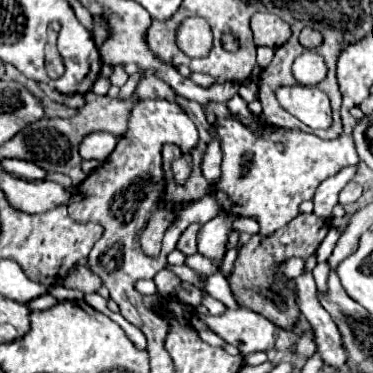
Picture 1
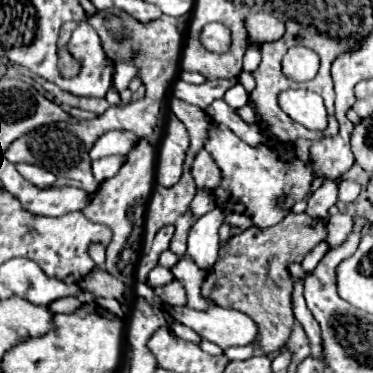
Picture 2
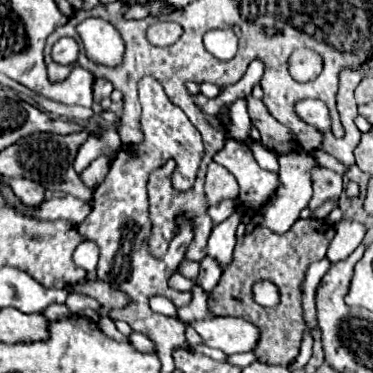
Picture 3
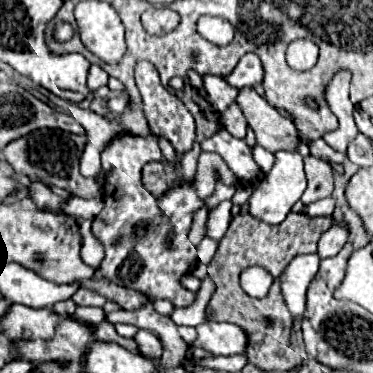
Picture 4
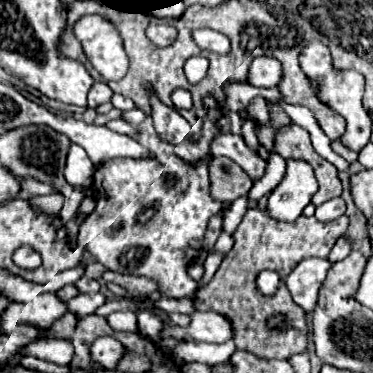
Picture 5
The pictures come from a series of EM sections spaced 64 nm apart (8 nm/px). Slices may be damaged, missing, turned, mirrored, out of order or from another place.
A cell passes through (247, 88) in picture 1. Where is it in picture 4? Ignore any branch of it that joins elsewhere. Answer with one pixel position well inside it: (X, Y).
(234, 122)

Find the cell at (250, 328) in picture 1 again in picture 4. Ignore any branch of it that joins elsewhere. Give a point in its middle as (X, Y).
(222, 339)

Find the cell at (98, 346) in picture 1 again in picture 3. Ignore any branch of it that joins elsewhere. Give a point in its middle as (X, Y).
(77, 353)

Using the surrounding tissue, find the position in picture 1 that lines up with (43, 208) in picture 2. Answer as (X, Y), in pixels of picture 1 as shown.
(32, 206)

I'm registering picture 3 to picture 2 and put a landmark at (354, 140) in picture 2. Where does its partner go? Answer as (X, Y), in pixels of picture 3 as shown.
(358, 142)

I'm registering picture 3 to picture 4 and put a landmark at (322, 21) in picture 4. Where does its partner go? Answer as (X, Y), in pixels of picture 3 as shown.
(324, 30)

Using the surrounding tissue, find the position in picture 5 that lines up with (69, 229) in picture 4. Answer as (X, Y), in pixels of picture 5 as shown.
(57, 228)

